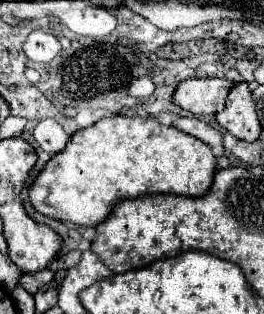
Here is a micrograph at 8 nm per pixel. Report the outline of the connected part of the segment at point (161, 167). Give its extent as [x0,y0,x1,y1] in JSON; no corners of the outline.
[28,114,216,226]

